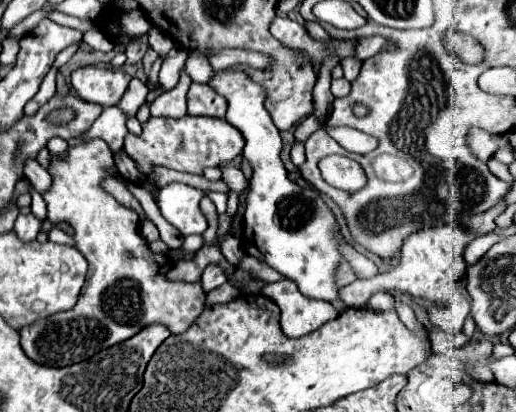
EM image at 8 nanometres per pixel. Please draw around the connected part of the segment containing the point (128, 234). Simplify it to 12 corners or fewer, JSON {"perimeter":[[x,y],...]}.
{"perimeter":[[103,140],[51,158],[47,220],[91,266],[75,308],[21,328],[37,364],[71,366],[161,322],[185,332],[199,282],[103,190]]}

